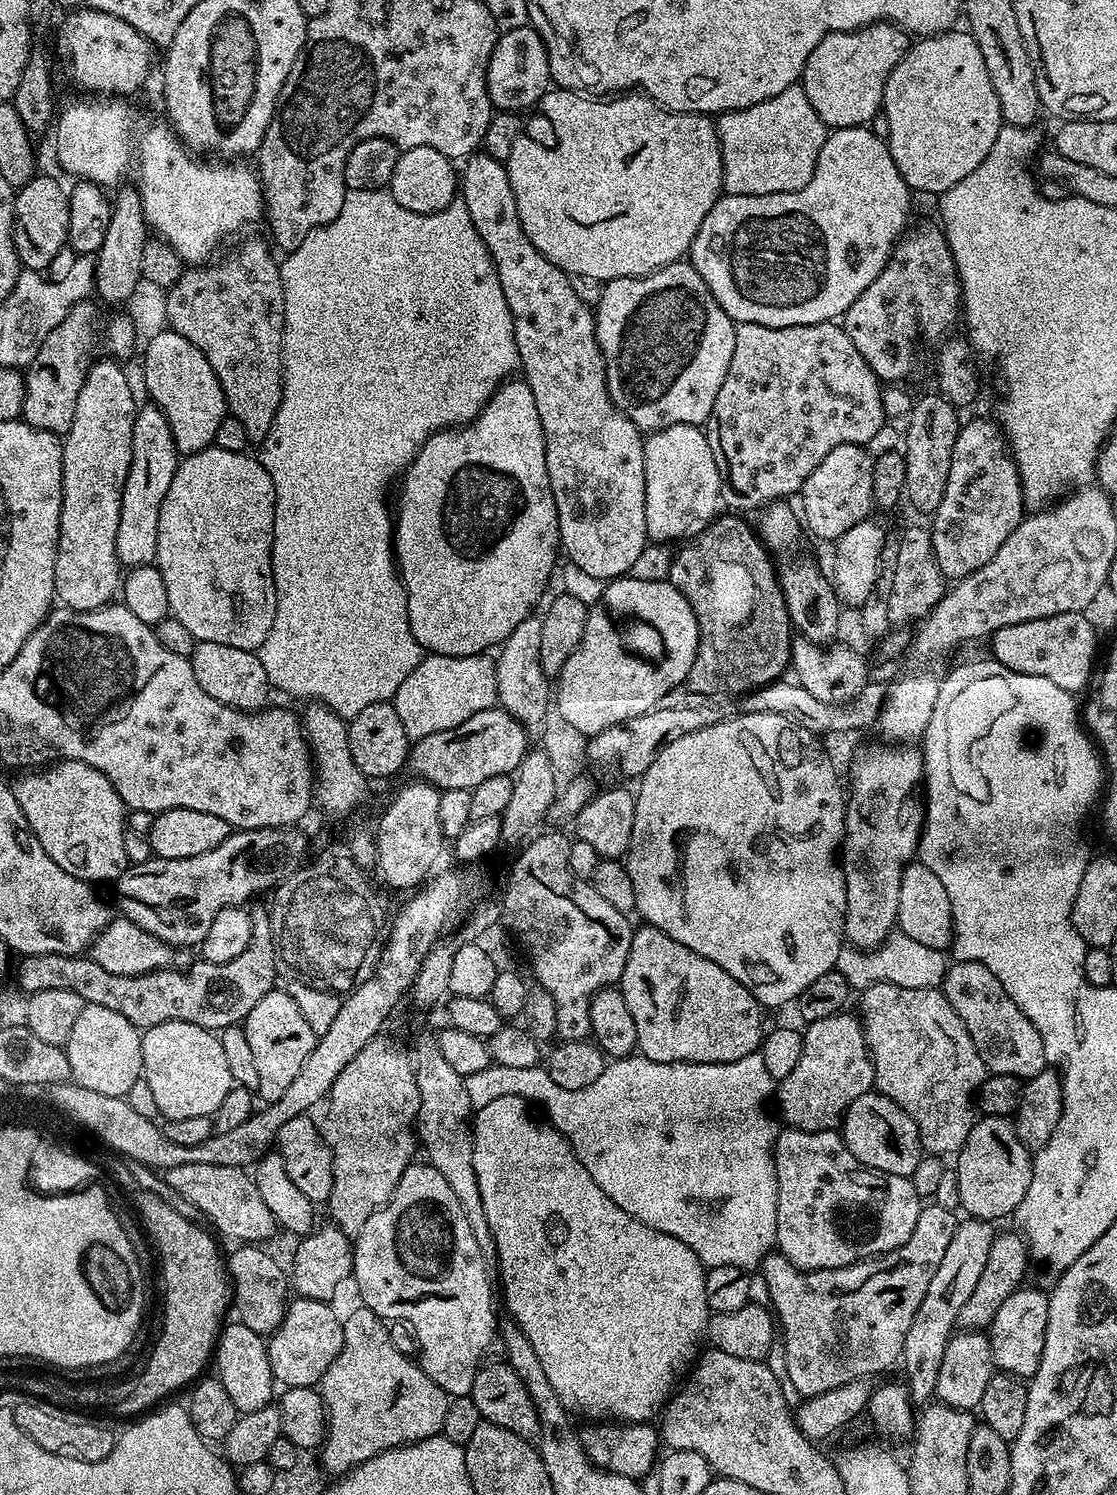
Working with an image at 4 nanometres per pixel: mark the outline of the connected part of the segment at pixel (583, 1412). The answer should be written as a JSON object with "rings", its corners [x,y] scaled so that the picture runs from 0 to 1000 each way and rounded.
{"rings":[[[453,732],[453,734],[442,734],[442,737],[435,737],[435,740],[425,742],[423,758],[424,781],[428,785],[429,795],[432,796],[432,805],[439,825],[441,826],[445,834],[444,845],[448,848],[446,859],[447,861],[448,859],[451,861],[451,872],[455,874],[453,878],[462,883],[463,887],[474,896],[474,900],[478,900],[478,904],[485,911],[486,918],[491,922],[492,927],[496,928],[503,940],[513,948],[527,947],[526,949],[530,951],[575,953],[583,951],[583,947],[586,948],[606,930],[607,926],[615,921],[628,904],[627,896],[628,899],[634,890],[636,880],[632,871],[632,847],[625,841],[625,839],[621,839],[621,836],[614,833],[614,831],[600,825],[593,825],[593,823],[578,820],[571,815],[560,812],[557,807],[543,801],[543,799],[539,799],[539,793],[535,793],[535,791],[532,791],[532,788],[525,785],[525,780],[521,780],[508,761],[496,753],[491,751],[490,748],[481,746],[467,734]]]}

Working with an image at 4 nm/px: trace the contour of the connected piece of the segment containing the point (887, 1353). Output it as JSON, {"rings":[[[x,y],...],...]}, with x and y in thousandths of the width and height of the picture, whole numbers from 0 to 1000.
{"rings":[[[837,804],[832,805],[832,808],[825,807],[822,820],[818,820],[818,825],[808,833],[761,847],[722,851],[707,845],[697,836],[684,841],[679,851],[688,861],[689,874],[700,892],[704,917],[710,930],[718,935],[739,932],[739,930],[747,930],[747,927],[754,927],[769,920],[783,921],[784,918],[793,917],[795,912],[808,908],[815,884],[818,884],[818,879],[822,879],[822,874],[825,874],[825,868],[833,863],[833,855],[836,855],[836,849],[840,849],[858,818],[853,809]]]}

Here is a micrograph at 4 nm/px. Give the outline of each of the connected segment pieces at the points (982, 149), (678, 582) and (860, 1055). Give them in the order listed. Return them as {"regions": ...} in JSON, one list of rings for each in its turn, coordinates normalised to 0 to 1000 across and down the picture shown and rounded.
{"regions":[[[[850,20],[836,24],[821,26],[800,44],[791,58],[790,76],[797,82],[797,90],[793,96],[800,106],[800,111],[808,116],[814,126],[824,128],[850,128],[868,114],[876,114],[879,106],[886,103],[890,92],[893,92],[897,78],[893,71],[893,63],[883,49],[883,41],[879,41],[879,33],[866,20]]],[[[642,344],[632,355],[626,356],[611,365],[606,366],[609,367],[596,383],[598,390],[610,396],[614,403],[618,403],[627,422],[625,437],[612,458],[618,463],[632,467],[648,467],[650,464],[662,466],[697,454],[706,449],[711,427],[697,383],[684,362],[680,361],[678,354],[674,351],[672,353],[662,346],[665,344],[648,344]]],[[[756,676],[726,683],[719,688],[718,708],[714,713],[697,723],[693,738],[702,746],[702,752],[719,757],[743,757],[753,754],[757,742],[765,734],[782,730],[784,722],[781,706],[777,704],[774,686],[769,679]]]]}

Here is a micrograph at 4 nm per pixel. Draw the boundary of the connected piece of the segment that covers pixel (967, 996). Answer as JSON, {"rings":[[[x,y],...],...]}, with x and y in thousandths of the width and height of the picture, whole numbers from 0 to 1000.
{"rings":[[[855,643],[848,648],[843,663],[850,673],[854,673],[858,681],[861,681],[885,718],[904,718],[919,724],[930,717],[936,716],[933,694],[926,684],[922,684],[922,681],[919,681],[919,678],[911,676],[908,668],[904,668],[904,665],[897,662],[897,657],[893,657],[893,654],[890,654],[890,652],[883,649],[883,646],[876,643]]]}

